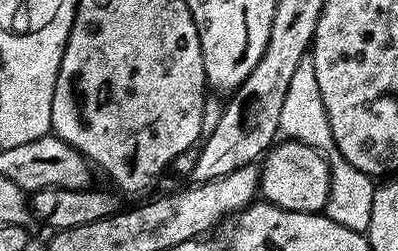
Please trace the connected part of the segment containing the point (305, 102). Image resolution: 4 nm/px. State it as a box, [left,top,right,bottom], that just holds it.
[279,59,377,234]

